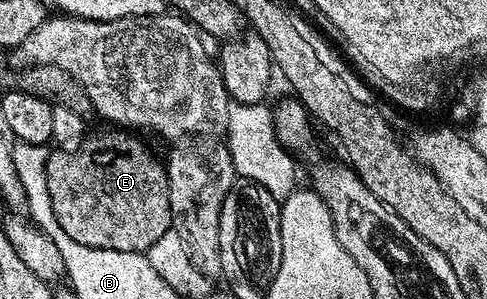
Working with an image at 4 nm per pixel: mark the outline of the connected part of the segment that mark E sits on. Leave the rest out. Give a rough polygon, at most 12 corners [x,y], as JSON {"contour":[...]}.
{"contour":[[126,128],[46,165],[54,221],[143,253],[172,228],[163,159]]}

